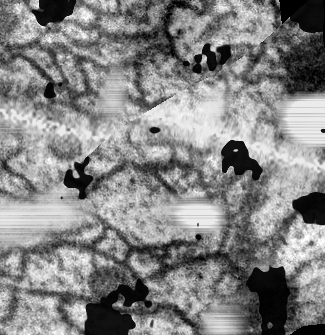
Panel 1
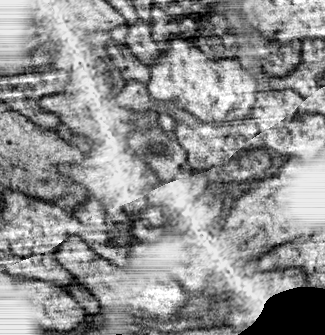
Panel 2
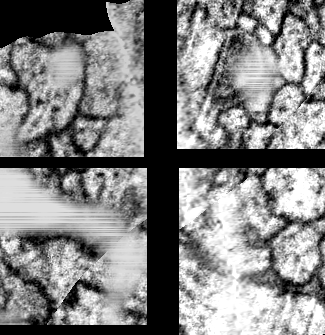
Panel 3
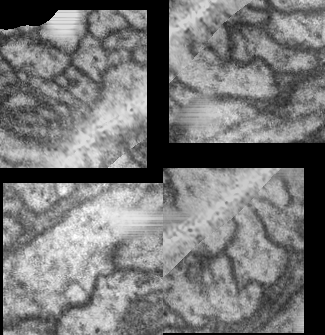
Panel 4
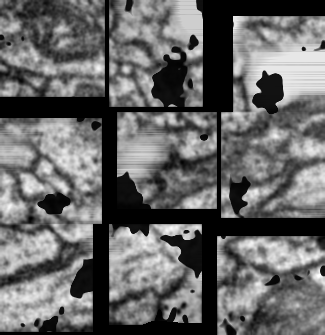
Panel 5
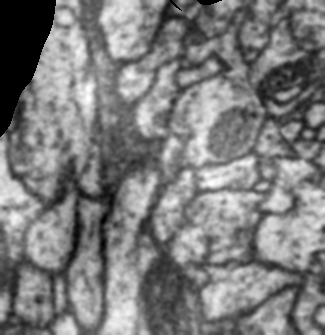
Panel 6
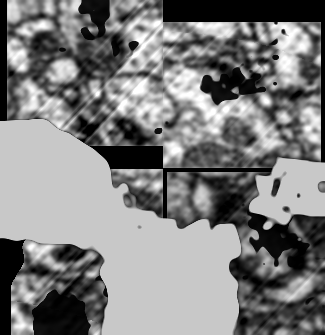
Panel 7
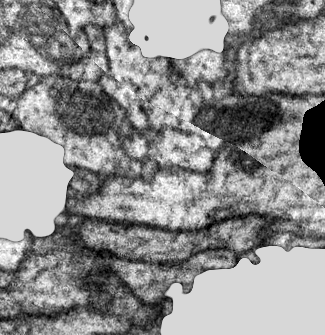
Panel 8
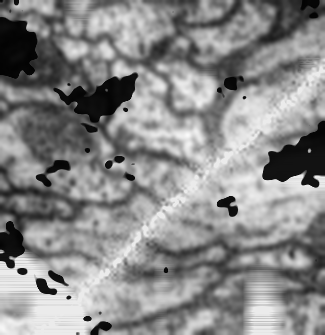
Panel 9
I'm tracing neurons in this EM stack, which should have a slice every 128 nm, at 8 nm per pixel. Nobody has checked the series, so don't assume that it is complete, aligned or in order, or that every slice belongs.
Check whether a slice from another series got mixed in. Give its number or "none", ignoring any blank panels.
7

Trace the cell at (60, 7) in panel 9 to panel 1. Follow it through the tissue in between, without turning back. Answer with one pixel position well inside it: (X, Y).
(17, 76)

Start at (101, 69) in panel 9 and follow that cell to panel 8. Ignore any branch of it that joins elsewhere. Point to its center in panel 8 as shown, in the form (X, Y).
(95, 36)

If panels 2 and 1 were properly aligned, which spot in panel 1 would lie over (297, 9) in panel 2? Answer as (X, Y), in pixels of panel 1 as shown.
(207, 18)

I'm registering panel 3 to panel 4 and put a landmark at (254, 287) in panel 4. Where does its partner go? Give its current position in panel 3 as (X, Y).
(271, 244)

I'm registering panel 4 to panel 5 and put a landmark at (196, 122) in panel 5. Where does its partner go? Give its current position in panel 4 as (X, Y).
(179, 314)

